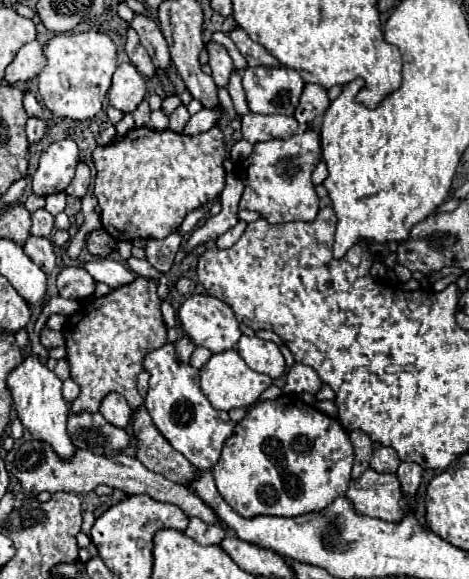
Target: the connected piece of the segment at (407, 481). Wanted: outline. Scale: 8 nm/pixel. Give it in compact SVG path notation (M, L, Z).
M401 462L399 470L397 470L397 476L401 480L401 490L403 494L415 494L419 484L421 484L421 474L423 474L423 468L415 462Z

